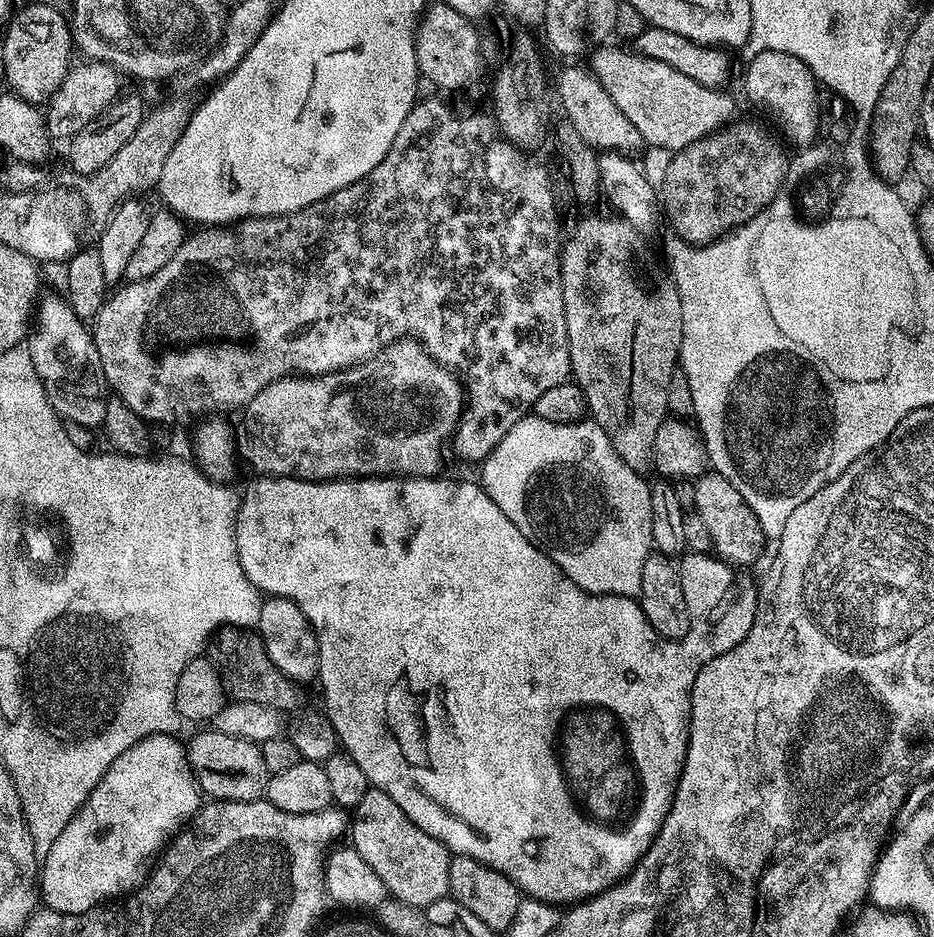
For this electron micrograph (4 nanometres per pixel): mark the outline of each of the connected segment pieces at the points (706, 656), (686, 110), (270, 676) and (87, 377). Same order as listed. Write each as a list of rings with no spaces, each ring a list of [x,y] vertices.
[[[688,552],[679,561],[682,594],[686,594],[692,625],[683,640],[700,656],[700,664],[692,664],[692,676],[698,678],[702,666],[726,654],[746,638],[756,617],[756,603],[760,597],[757,581],[752,581],[751,571],[741,570],[727,560],[712,554]]]
[[[597,47],[591,53],[590,71],[602,82],[606,94],[614,98],[614,106],[618,106],[618,110],[622,110],[622,114],[626,114],[626,118],[634,122],[638,134],[642,134],[645,145],[653,144],[656,148],[665,148],[665,153],[671,154],[733,123],[732,115],[736,112],[736,104],[732,101],[731,94],[724,92],[728,90],[702,86],[694,82],[694,78],[686,78],[686,74],[678,74],[678,70],[674,70],[674,66],[666,66],[666,62],[654,62],[654,58],[646,58],[632,50],[623,52],[620,48],[608,47]]]
[[[225,624],[223,628],[216,629],[207,645],[206,656],[219,670],[224,691],[232,700],[262,702],[281,710],[289,710],[300,700],[301,689],[281,674],[274,662],[270,662],[259,631]]]
[[[43,299],[36,311],[36,323],[28,340],[31,358],[43,380],[51,406],[65,421],[97,429],[105,420],[110,389],[102,370],[101,355],[89,327],[76,316],[65,299]]]

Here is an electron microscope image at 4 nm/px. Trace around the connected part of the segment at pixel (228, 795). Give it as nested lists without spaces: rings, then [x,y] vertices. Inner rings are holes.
[[[209,730],[187,741],[186,751],[196,784],[205,797],[212,800],[259,800],[264,796],[270,774],[266,762],[262,762],[260,745],[254,741]]]

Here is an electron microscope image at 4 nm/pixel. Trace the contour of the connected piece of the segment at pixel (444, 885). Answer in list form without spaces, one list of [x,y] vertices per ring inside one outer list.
[[[369,787],[366,798],[358,802],[350,820],[351,847],[366,858],[366,866],[370,866],[370,870],[382,878],[395,899],[423,910],[449,895],[453,853],[438,842],[438,838],[419,828],[405,814],[402,806],[390,798],[390,794]]]

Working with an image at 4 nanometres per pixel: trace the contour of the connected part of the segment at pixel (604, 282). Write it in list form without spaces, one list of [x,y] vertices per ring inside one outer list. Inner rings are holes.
[[[611,214],[612,216],[584,216],[576,225],[572,228],[572,233],[567,233],[566,239],[562,244],[562,251],[560,253],[560,277],[562,278],[562,302],[564,303],[564,309],[566,310],[566,334],[568,335],[568,341],[570,342],[570,362],[572,363],[572,375],[571,379],[578,385],[584,392],[584,402],[587,411],[590,413],[591,419],[595,420],[598,426],[602,426],[602,430],[610,438],[610,442],[614,446],[614,450],[622,458],[622,462],[626,462],[631,468],[637,470],[644,470],[644,467],[649,467],[652,458],[652,447],[654,446],[654,438],[657,437],[658,428],[662,426],[666,417],[669,415],[667,406],[667,395],[670,391],[671,376],[675,374],[680,363],[680,347],[682,346],[682,298],[678,294],[678,286],[676,281],[672,279],[665,261],[662,259],[661,253],[652,249],[652,244],[643,236],[644,232],[639,227],[632,224],[631,221],[624,219],[619,214]]]

